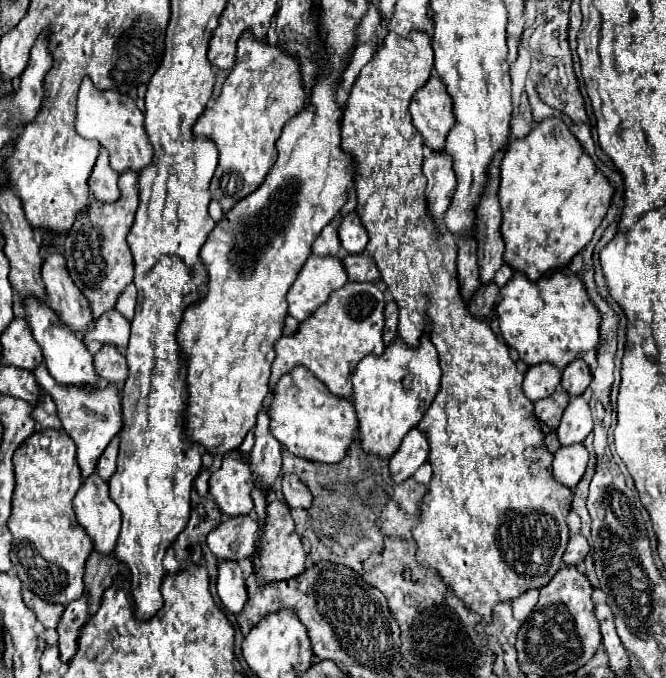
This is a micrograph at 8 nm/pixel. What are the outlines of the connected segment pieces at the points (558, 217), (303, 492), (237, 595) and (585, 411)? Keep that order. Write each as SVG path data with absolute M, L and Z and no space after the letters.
M558 118L540 122L526 138L516 140L508 146L508 152L500 164L500 208L502 208L502 238L506 244L504 262L514 270L522 272L530 282L536 282L550 270L558 270L570 264L570 260L584 248L594 230L600 226L614 188L594 166L592 158L582 150L580 142L570 134L566 124Z
M282 474L282 494L290 508L308 508L312 494L304 488L302 480L296 474Z
M220 560L218 576L216 576L216 592L224 604L224 608L232 614L238 614L244 608L244 598L248 598L244 590L244 576L236 562Z
M582 396L570 398L562 422L556 428L560 446L570 446L576 442L584 442L584 438L592 432L592 412L588 402Z

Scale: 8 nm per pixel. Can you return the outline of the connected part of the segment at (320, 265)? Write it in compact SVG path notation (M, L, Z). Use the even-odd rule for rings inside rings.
M310 256L298 272L296 282L288 290L288 314L302 322L322 306L332 290L338 290L348 282L344 266L338 258Z

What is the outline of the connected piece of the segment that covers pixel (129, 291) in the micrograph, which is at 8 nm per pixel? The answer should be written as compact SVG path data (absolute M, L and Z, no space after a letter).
M130 284L130 286L120 294L116 308L118 308L118 312L120 312L124 318L132 320L132 318L134 318L134 306L136 306L136 286Z

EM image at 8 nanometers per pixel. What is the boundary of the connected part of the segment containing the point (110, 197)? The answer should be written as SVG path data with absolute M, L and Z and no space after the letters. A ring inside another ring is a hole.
M100 152L90 176L90 190L100 202L116 202L120 198L118 172L108 164L108 152Z

